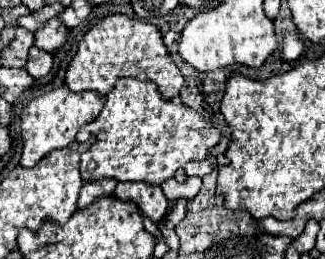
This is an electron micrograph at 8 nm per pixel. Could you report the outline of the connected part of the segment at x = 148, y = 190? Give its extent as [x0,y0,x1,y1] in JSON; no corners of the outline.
[115,182,167,224]

